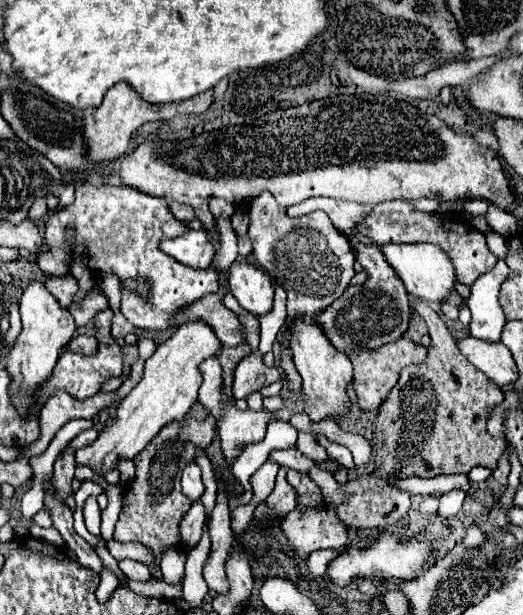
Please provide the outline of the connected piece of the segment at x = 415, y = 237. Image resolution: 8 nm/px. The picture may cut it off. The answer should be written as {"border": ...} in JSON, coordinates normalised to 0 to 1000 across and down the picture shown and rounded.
{"border":[[[748,325],[721,332],[683,367],[679,374],[694,384],[713,387],[721,400],[740,400],[740,397],[778,397],[778,393],[828,393],[839,397],[859,420],[866,423],[874,455],[881,462],[901,465],[920,446],[935,442],[950,429],[950,416],[935,407],[931,387],[920,374],[904,371],[897,361],[881,358],[881,348],[839,348],[839,345],[801,345],[790,338],[790,328],[771,328],[771,325]]]}

